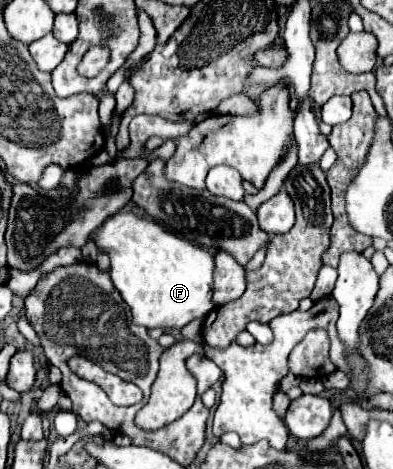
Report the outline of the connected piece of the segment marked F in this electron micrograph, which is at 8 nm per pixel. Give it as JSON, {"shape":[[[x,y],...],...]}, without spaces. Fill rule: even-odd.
{"shape":[[[124,211],[106,219],[96,231],[96,245],[110,255],[110,277],[130,307],[136,325],[182,329],[212,311],[214,259],[206,249],[168,233],[152,219],[140,219]]]}

